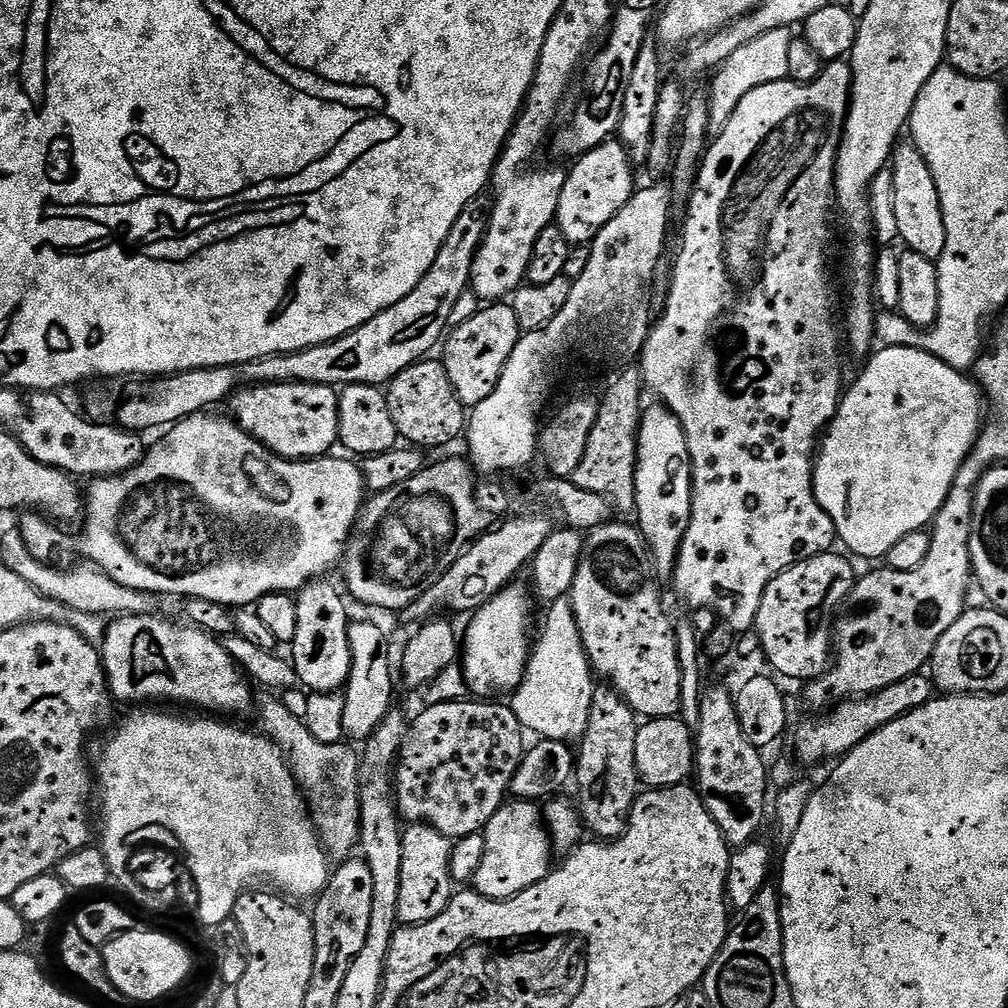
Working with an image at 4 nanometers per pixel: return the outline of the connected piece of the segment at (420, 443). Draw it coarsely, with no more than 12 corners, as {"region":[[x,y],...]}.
{"region":[[439,359],[388,381],[397,437],[420,450],[466,432]]}

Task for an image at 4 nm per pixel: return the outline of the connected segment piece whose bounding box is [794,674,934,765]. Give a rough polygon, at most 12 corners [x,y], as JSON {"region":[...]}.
{"region":[[927,675],[837,703],[797,730],[804,765],[843,758],[933,696]]}

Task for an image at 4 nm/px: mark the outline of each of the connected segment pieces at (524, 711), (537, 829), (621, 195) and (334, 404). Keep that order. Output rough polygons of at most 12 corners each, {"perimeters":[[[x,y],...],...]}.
{"perimeters":[[[571,599],[551,601],[510,706],[533,737],[576,742],[594,673]],[[509,799],[483,833],[470,881],[509,900],[548,876],[539,803]],[[619,139],[567,169],[555,223],[573,246],[630,202],[634,165]],[[327,384],[249,386],[240,429],[285,460],[337,443]]]}

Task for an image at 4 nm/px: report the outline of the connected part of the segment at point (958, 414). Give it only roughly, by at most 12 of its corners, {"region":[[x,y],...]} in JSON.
{"region":[[884,346],[812,488],[853,557],[927,529],[986,412],[975,379]]}

